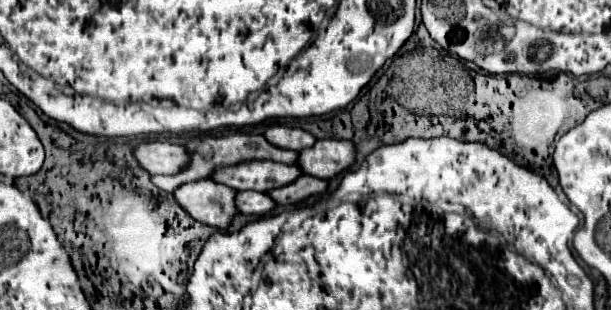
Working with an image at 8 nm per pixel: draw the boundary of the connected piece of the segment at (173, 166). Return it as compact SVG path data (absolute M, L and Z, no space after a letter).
M142 143L134 151L138 163L150 171L150 175L176 175L186 169L190 163L190 155L186 147L174 143Z

